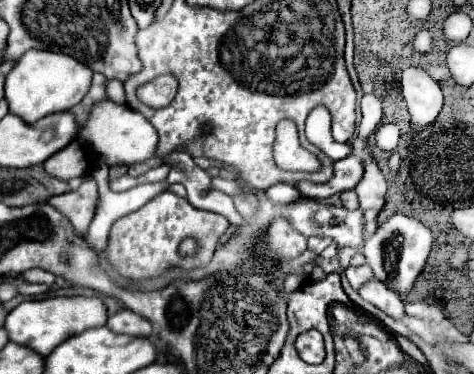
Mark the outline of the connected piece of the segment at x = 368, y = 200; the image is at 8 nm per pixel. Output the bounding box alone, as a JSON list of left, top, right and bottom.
[356,164,386,208]

